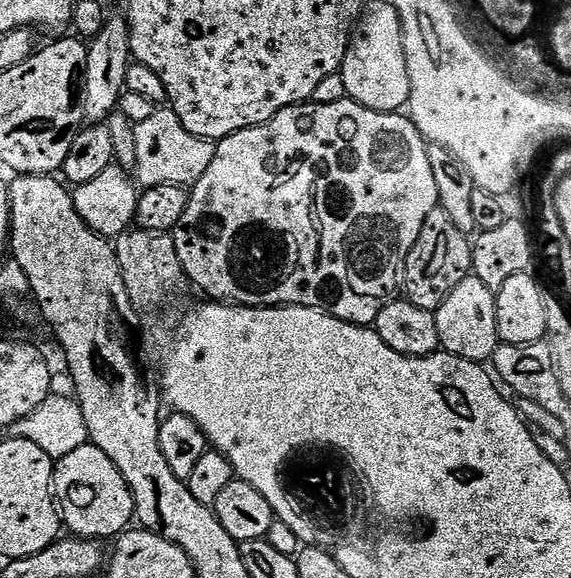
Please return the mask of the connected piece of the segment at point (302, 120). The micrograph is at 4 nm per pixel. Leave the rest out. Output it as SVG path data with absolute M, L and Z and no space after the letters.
M312 100L300 106L288 106L283 108L270 122L264 122L258 126L252 126L246 130L235 132L231 136L220 139L216 143L217 151L215 152L215 160L211 160L211 165L207 167L207 172L203 172L203 176L199 181L191 187L189 195L189 203L187 204L187 212L183 212L183 220L179 220L179 224L171 231L175 240L175 252L181 261L181 267L185 269L186 279L190 283L194 282L203 293L209 294L210 299L226 304L236 304L238 306L306 306L307 308L315 308L323 310L333 317L349 322L353 326L372 327L376 323L379 312L388 304L394 301L402 293L403 283L405 281L405 261L411 252L411 248L415 244L415 240L419 240L419 232L423 232L423 220L427 220L427 216L431 216L433 210L438 209L439 188L435 184L435 172L431 172L431 160L429 159L429 146L419 131L415 128L413 119L401 112L388 114L387 112L379 112L372 110L366 106L360 106L359 103L346 100L344 102L336 102L335 104L319 104Z

